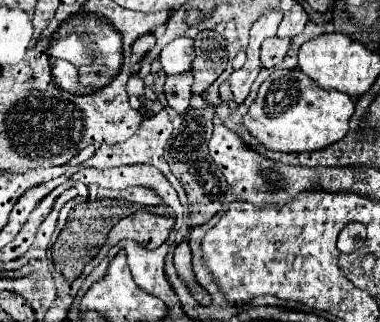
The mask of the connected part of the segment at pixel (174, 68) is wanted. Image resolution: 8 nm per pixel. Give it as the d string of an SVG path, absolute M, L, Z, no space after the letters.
M179 37L179 39L171 41L159 55L163 71L167 75L177 75L177 73L191 71L193 59L195 59L193 39L187 39L187 37Z

